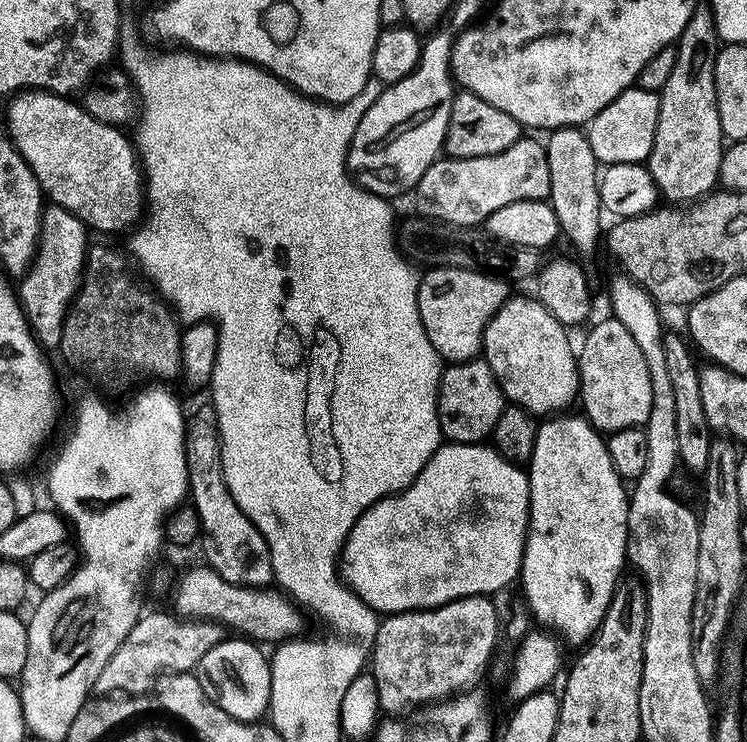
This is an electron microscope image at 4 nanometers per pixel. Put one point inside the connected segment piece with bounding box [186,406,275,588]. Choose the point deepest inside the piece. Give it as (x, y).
(237, 550)

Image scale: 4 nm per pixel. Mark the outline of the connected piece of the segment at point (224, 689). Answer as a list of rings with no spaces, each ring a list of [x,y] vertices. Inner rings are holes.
[[[244,638],[225,639],[224,643],[214,650],[210,650],[210,654],[206,654],[206,658],[202,658],[198,669],[204,687],[214,697],[216,704],[222,706],[222,710],[226,710],[226,714],[230,714],[230,718],[238,718],[238,722],[243,724],[255,724],[263,721],[269,715],[272,706],[272,665],[269,657],[267,655],[264,657],[255,647],[259,648],[255,643]]]

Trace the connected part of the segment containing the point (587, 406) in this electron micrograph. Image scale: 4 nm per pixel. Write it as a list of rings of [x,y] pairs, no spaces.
[[[618,319],[604,320],[588,336],[588,341],[578,352],[580,365],[580,400],[584,404],[583,415],[589,424],[601,434],[615,434],[628,429],[643,429],[651,418],[654,406],[654,390],[651,389],[651,374],[646,358],[638,342]]]

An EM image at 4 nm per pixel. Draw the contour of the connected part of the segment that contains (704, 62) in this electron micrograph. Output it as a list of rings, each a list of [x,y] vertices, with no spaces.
[[[697,7],[678,41],[678,66],[674,66],[674,75],[659,93],[658,134],[646,165],[661,197],[672,206],[699,202],[713,195],[720,184],[722,158],[726,151],[716,93],[716,59],[721,47],[712,9]]]

